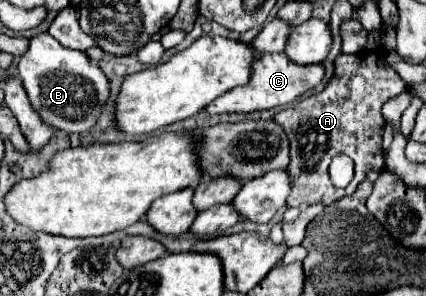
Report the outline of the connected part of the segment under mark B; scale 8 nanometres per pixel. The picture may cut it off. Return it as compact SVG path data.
M50 34L30 38L30 48L18 62L18 74L30 104L42 122L66 134L92 130L106 106L106 100L110 98L110 80L102 68L90 62L86 52L64 48Z

